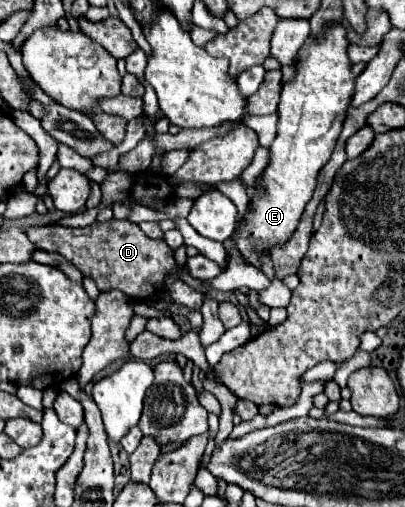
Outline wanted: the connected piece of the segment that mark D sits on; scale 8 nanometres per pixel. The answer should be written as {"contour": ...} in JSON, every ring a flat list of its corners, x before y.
{"contour":[[108,220,94,222,86,228,66,228,66,226,42,226,30,228,26,232,34,246,46,252,62,254,70,264,74,264,86,278,92,278,100,292,120,290,130,300,146,300,164,288,166,276,180,278,182,272,188,272,188,266,180,266,174,258,174,250,164,240,148,238,138,224,130,220]]}

